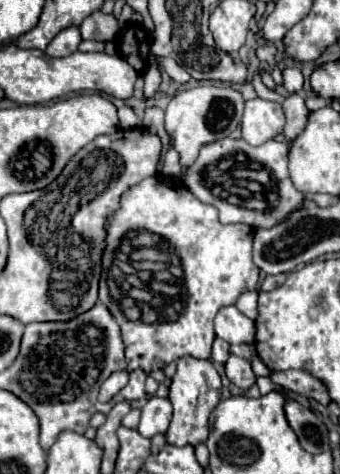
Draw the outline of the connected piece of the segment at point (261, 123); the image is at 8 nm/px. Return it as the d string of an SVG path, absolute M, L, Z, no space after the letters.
M252 99L246 101L242 117L242 139L250 145L262 145L284 129L284 111L280 103Z

